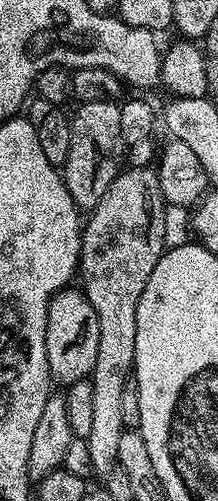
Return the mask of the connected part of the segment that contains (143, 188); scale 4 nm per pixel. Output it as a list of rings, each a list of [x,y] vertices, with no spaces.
[[[131,165],[112,180],[108,192],[100,196],[100,204],[89,211],[82,228],[82,251],[78,257],[81,289],[96,308],[100,320],[100,344],[96,364],[90,373],[94,422],[85,438],[92,452],[92,471],[105,476],[118,466],[120,436],[127,429],[120,404],[124,388],[131,385],[136,356],[136,308],[144,296],[144,284],[152,276],[152,268],[167,249],[164,240],[164,216],[167,203],[162,199],[160,180],[153,165]]]

